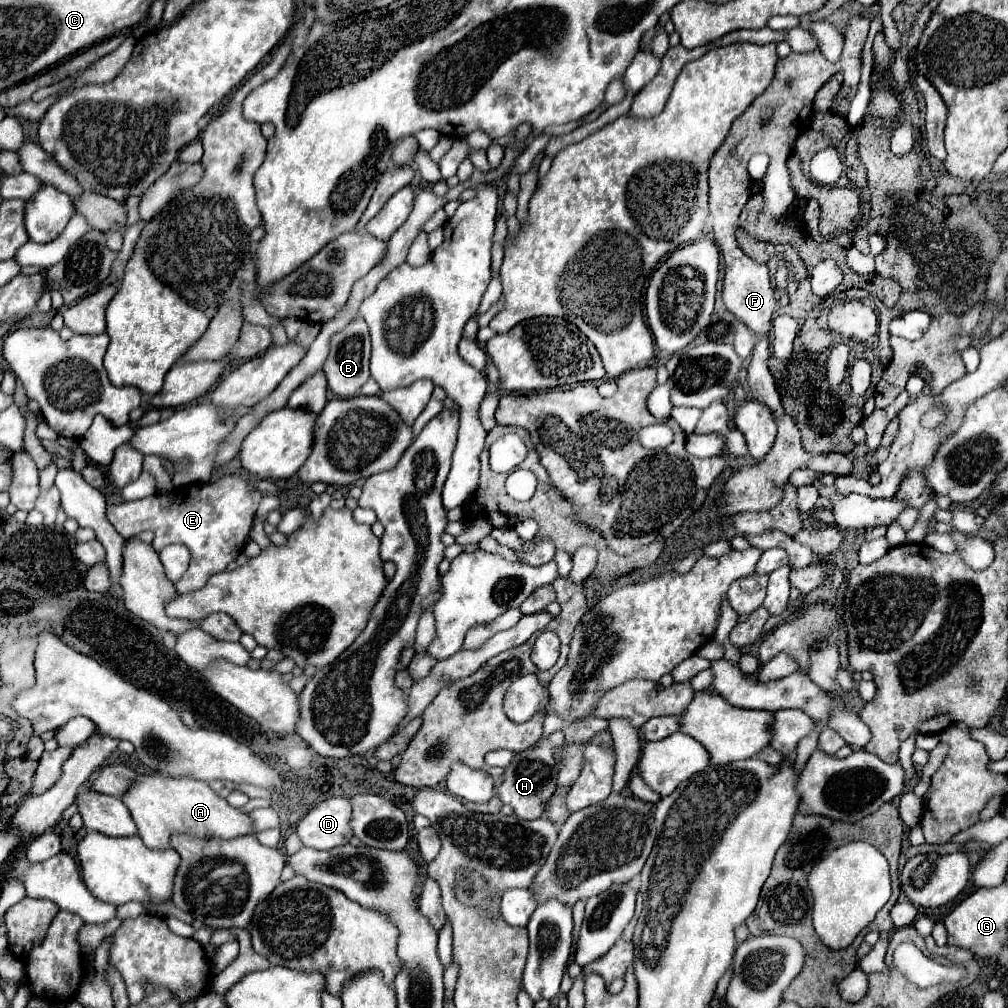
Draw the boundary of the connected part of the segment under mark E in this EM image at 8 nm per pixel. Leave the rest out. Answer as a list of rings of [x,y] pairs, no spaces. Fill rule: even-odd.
[[[227,474],[215,482],[199,482],[185,488],[175,488],[171,494],[153,494],[133,502],[107,506],[107,520],[121,536],[135,536],[151,530],[155,534],[153,548],[159,553],[167,544],[185,544],[191,552],[189,570],[175,584],[179,594],[203,588],[209,576],[223,572],[245,548],[249,530],[263,492],[255,490],[245,478]]]

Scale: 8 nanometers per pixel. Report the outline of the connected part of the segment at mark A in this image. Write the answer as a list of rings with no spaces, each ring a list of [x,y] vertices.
[[[139,776],[135,784],[123,794],[123,804],[127,804],[135,824],[137,834],[149,848],[165,850],[171,848],[169,838],[173,834],[193,834],[201,840],[219,838],[231,840],[237,836],[253,834],[253,820],[239,808],[233,808],[227,800],[217,796],[207,782],[191,778],[167,780],[167,776]]]

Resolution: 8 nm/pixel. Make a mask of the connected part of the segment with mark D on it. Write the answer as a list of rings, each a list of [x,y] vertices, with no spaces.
[[[331,796],[317,804],[297,826],[303,846],[315,850],[331,850],[349,844],[353,830],[349,826],[351,802],[345,796]]]

